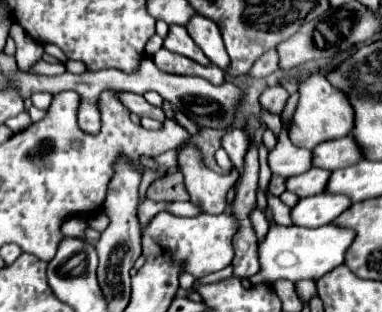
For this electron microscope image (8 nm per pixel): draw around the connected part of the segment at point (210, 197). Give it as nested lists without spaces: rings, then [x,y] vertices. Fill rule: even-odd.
[[[182,146],[178,154],[178,168],[186,178],[190,202],[204,214],[222,214],[228,208],[226,194],[239,177],[234,166],[226,176],[208,170],[194,146]]]

